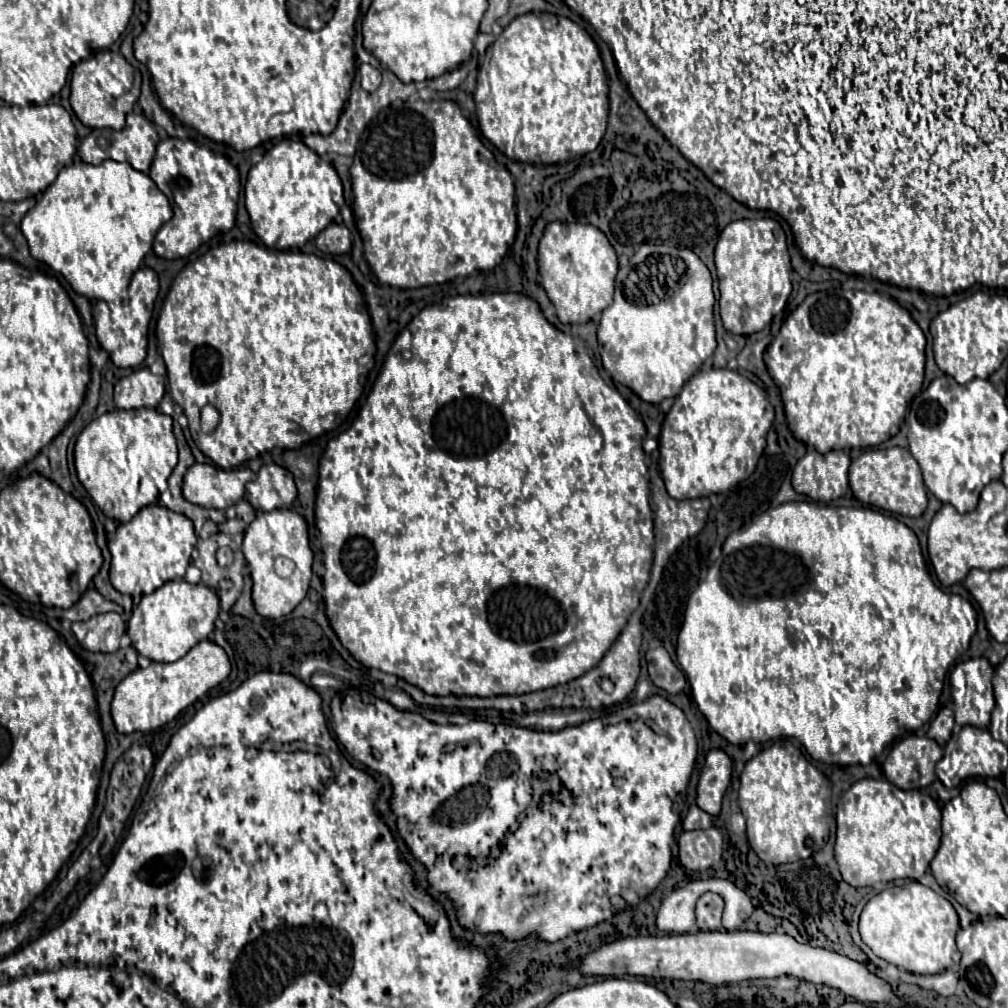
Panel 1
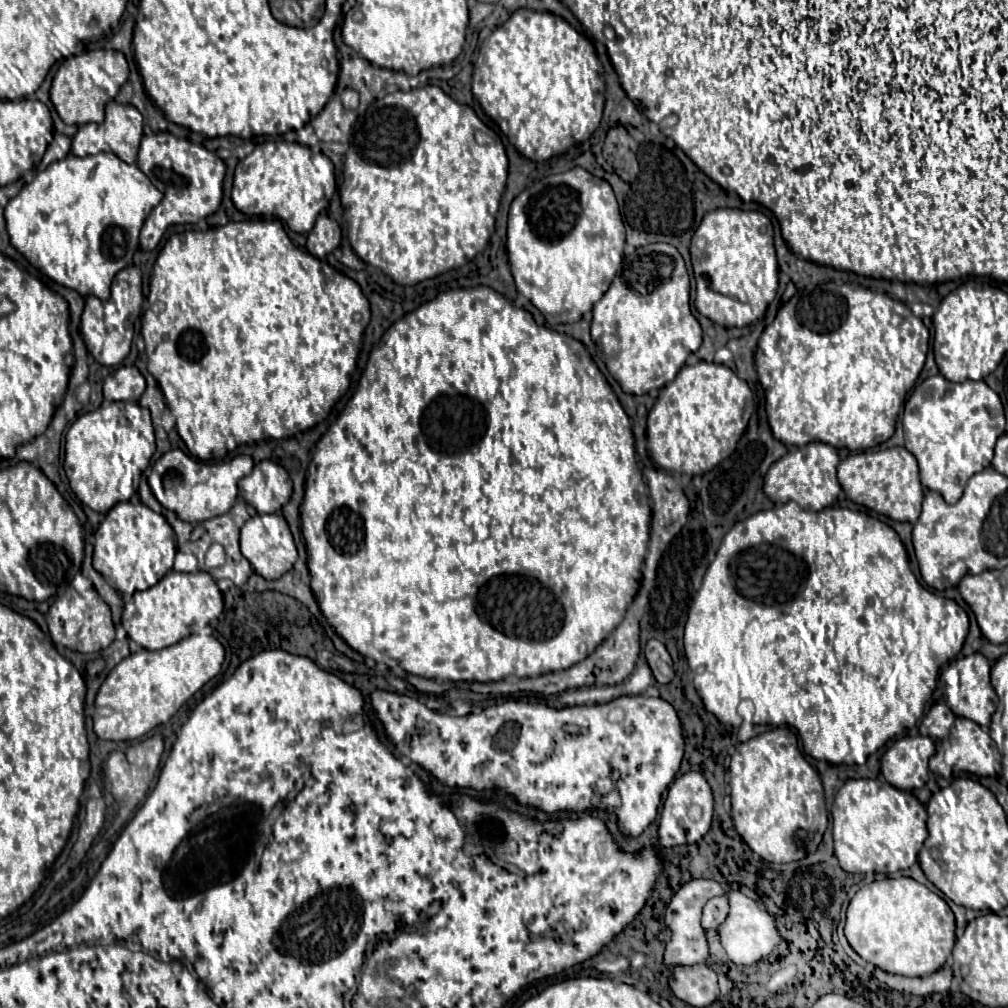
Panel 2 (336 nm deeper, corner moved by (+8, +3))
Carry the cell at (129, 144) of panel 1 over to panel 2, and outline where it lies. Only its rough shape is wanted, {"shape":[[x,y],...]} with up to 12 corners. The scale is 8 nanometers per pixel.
{"shape":[[106,104],[102,124],[86,124],[72,152],[110,150],[134,164],[144,118],[134,106]]}

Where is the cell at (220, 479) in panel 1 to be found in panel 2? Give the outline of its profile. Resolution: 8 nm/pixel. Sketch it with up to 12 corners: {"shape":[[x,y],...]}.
{"shape":[[174,448],[148,478],[184,522],[226,514],[252,458],[208,464]]}

